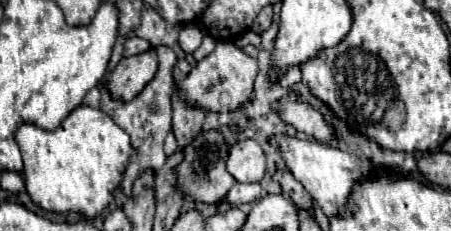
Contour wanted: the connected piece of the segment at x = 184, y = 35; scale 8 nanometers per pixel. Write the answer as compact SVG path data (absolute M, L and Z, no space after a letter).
M183 24L181 26L181 32L179 32L179 46L185 50L185 52L195 52L201 44L201 38L203 38L203 28L199 24Z

